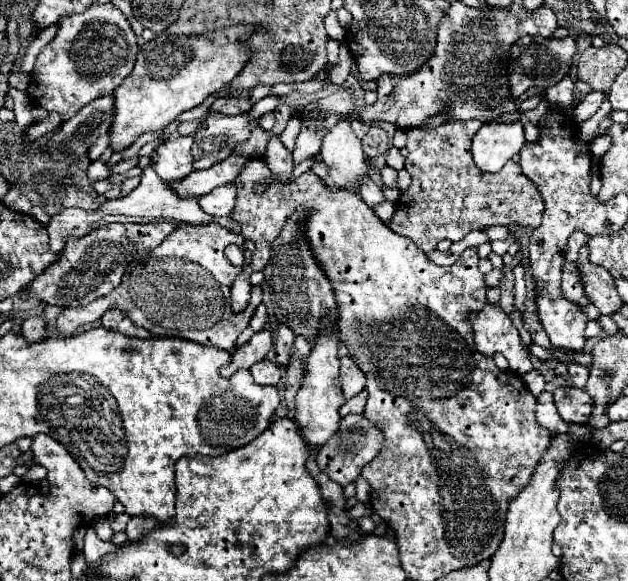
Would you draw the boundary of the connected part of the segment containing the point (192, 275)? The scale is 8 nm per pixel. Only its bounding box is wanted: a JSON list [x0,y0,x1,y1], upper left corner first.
[56,223,262,349]

